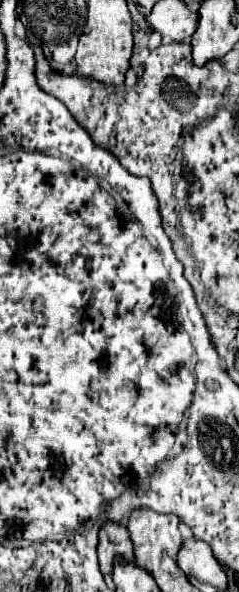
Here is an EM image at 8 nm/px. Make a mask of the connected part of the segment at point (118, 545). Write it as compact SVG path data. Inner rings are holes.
M106 523L100 529L100 543L98 543L98 561L100 561L102 575L112 573L116 555L120 555L128 563L134 563L134 547L132 547L128 529L122 525Z

